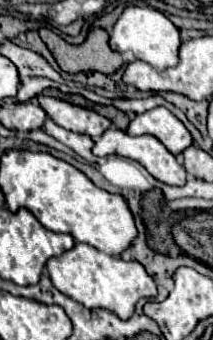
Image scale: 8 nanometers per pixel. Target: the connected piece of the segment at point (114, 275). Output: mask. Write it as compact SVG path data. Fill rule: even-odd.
M76 243L74 249L62 253L60 257L52 257L46 269L60 293L68 295L88 309L108 309L120 319L130 319L140 299L156 297L156 283L138 261L124 261L104 255L86 243Z

